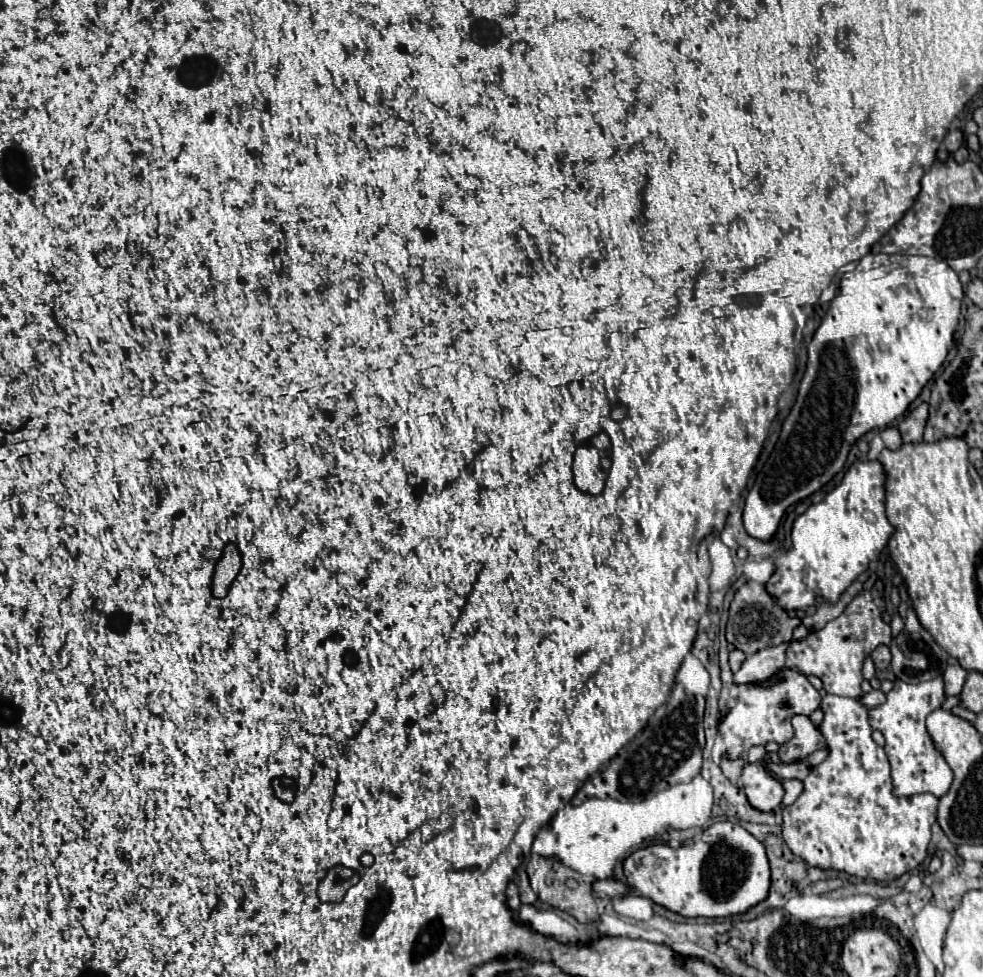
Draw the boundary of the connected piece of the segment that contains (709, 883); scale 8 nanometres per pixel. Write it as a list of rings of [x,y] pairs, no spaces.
[[[717,821],[703,833],[703,841],[695,841],[693,845],[681,845],[677,849],[659,843],[649,845],[643,849],[637,849],[623,861],[623,871],[627,879],[627,887],[653,901],[655,905],[661,905],[673,913],[679,913],[681,917],[693,919],[693,917],[731,917],[747,913],[751,907],[763,903],[769,897],[771,889],[771,867],[765,853],[765,845],[755,839],[747,829],[743,829],[739,823],[731,821]]]

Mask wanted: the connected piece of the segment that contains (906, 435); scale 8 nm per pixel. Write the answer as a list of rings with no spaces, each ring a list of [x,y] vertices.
[[[921,403],[917,409],[913,409],[907,417],[899,421],[899,433],[903,437],[903,443],[921,443],[923,441],[923,431],[929,419],[927,403]]]

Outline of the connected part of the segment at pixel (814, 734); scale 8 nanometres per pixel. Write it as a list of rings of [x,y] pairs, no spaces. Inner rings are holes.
[[[797,715],[797,719],[793,719],[793,727],[795,727],[795,739],[781,745],[781,749],[779,749],[779,757],[783,757],[783,761],[789,761],[787,757],[803,759],[803,757],[811,755],[813,751],[825,747],[823,735],[819,733],[819,729],[815,729],[811,725],[809,717]]]

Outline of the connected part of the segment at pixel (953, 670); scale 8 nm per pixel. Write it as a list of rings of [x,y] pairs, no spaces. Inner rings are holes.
[[[949,657],[947,669],[943,673],[943,679],[945,679],[945,695],[959,695],[961,689],[963,689],[965,677],[967,677],[967,671],[957,663],[957,659]]]

